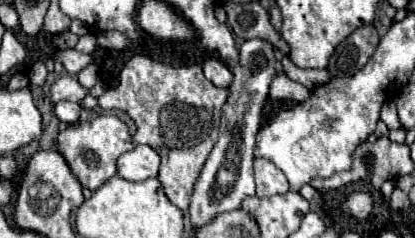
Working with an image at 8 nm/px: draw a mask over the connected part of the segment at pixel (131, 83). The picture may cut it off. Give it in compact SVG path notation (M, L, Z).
M139 54L125 64L119 74L119 86L105 90L105 94L99 98L99 106L103 110L121 110L135 120L137 132L133 134L133 142L149 144L159 152L159 180L163 190L171 202L175 202L175 206L187 212L193 186L219 138L221 108L229 94L229 88L221 88L209 82L203 76L199 64L171 66Z

